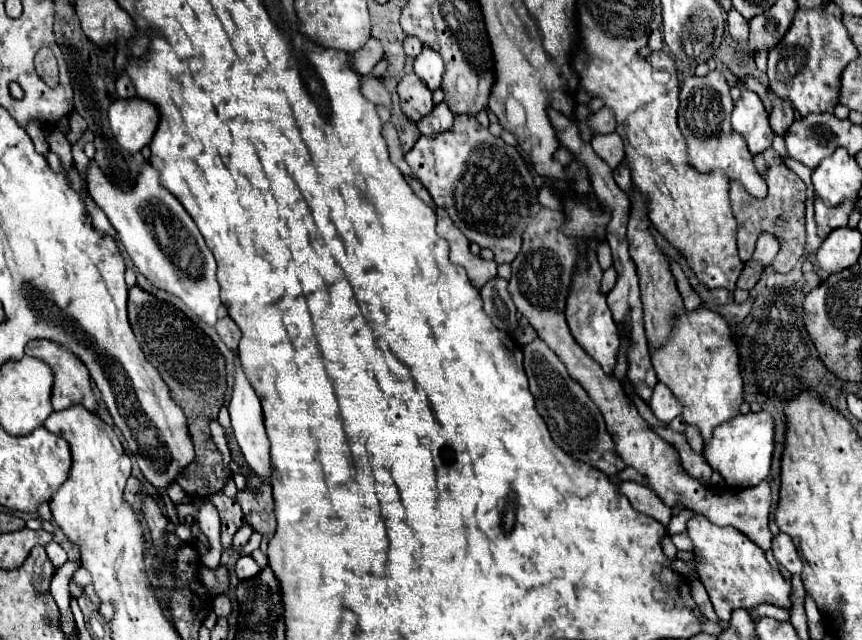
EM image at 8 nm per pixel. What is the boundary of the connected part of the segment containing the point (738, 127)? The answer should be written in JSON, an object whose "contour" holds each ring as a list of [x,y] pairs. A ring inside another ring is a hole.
{"contour":[[[742,89],[740,99],[734,103],[732,127],[744,137],[752,155],[764,153],[772,145],[774,133],[768,123],[768,113],[754,91]]]}

